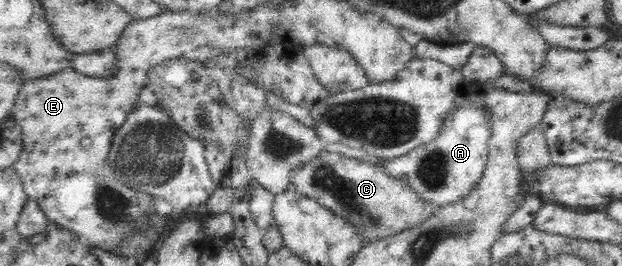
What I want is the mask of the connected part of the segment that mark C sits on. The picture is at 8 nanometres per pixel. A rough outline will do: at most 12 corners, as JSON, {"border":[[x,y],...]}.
{"border":[[322,150],[291,187],[351,226],[364,245],[434,210],[402,179]]}

